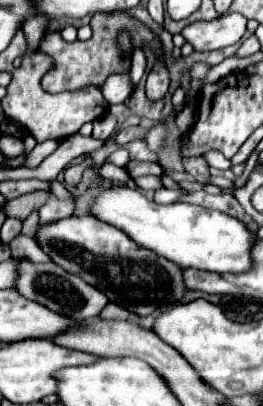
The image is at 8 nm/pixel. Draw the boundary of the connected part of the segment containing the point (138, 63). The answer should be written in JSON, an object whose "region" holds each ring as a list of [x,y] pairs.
{"region":[[[136,47],[136,51],[132,53],[132,67],[130,67],[130,75],[132,75],[132,83],[138,85],[138,81],[142,79],[146,71],[146,55],[142,47]]]}

